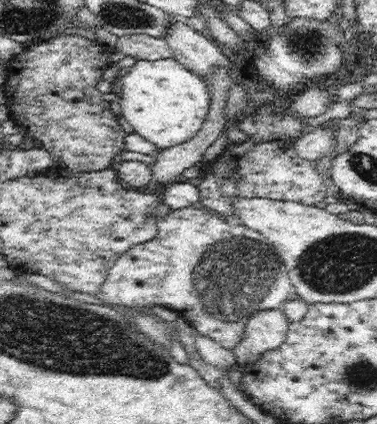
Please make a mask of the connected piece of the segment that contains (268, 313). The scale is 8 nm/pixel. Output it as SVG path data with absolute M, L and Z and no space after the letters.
M281 308L263 309L252 316L244 328L240 342L233 348L239 366L252 364L267 350L277 349L290 326Z

